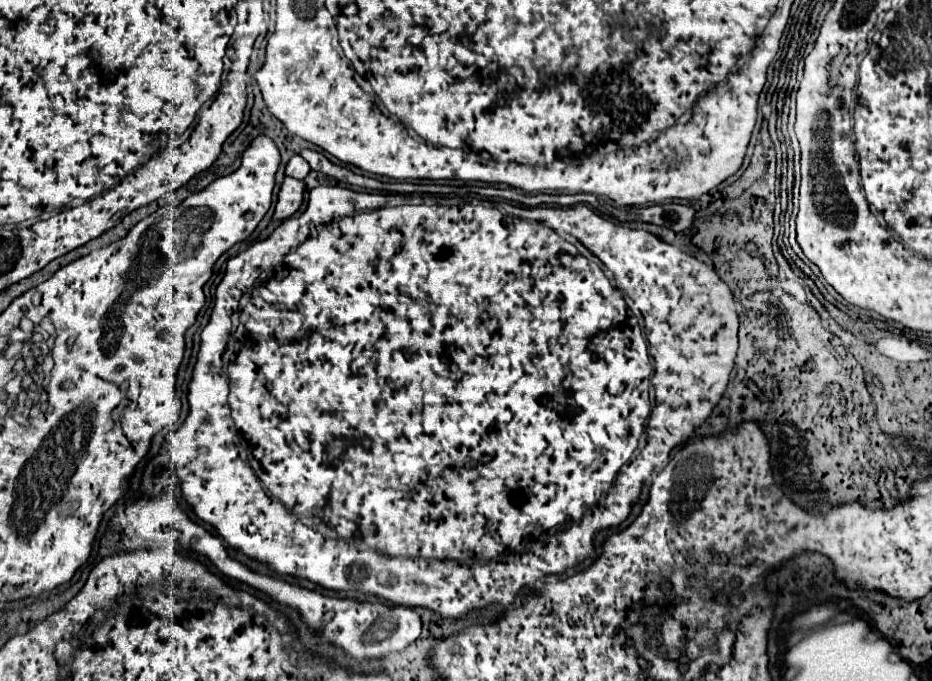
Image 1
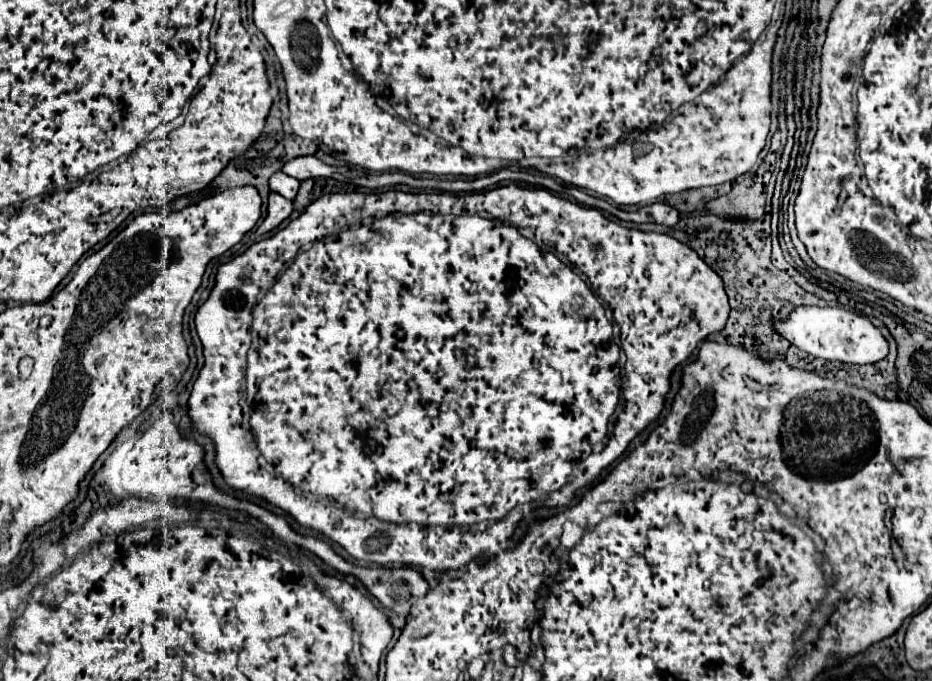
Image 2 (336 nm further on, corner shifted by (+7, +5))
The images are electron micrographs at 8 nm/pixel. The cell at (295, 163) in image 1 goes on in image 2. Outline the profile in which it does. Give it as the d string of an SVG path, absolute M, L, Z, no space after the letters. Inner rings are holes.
M275 172L269 178L269 188L271 188L271 192L277 192L277 194L281 194L287 200L293 200L297 190L299 190L299 182L295 178L289 178L283 172Z

